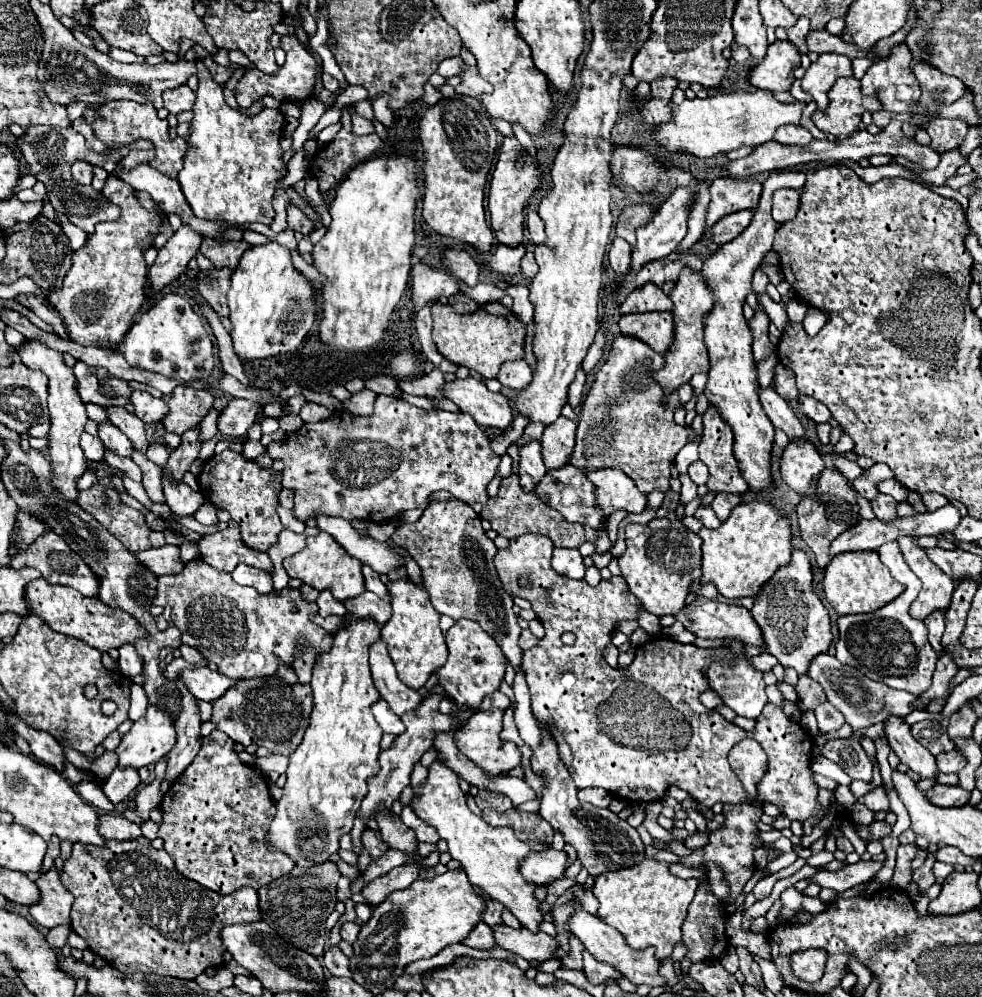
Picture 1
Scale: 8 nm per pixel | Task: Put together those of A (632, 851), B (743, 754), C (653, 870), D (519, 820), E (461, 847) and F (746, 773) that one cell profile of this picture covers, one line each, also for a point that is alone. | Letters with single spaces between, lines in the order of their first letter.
A
B F
C
D
E

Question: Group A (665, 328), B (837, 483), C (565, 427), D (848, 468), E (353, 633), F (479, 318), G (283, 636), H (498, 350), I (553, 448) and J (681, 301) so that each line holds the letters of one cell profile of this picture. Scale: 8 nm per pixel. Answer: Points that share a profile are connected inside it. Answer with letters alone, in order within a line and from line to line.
A
B
C I
D
E
F H
G
J

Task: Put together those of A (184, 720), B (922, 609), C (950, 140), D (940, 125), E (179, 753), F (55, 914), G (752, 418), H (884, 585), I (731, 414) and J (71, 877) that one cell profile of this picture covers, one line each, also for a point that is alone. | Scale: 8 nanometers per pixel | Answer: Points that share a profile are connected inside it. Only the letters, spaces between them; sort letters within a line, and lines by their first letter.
A E
B
C D
F
G I
H
J

